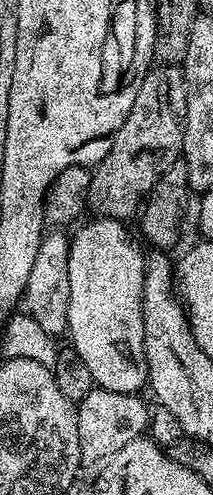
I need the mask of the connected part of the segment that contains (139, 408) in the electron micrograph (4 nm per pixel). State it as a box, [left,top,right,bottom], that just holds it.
[76,386,150,464]

